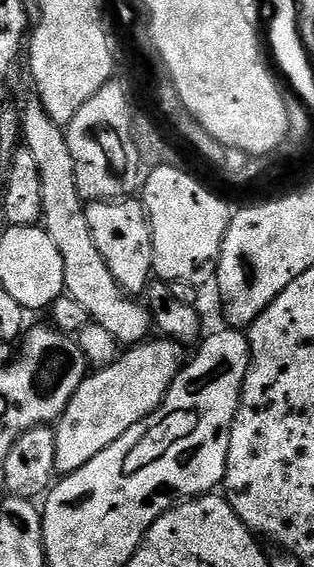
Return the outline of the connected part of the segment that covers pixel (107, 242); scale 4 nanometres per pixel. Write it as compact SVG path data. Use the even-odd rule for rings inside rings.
M136 198L99 199L86 206L87 225L91 229L91 237L95 241L95 249L103 257L107 269L111 269L111 277L122 287L126 295L140 296L150 286L153 273L153 242L151 241L151 225L149 212L144 202Z

